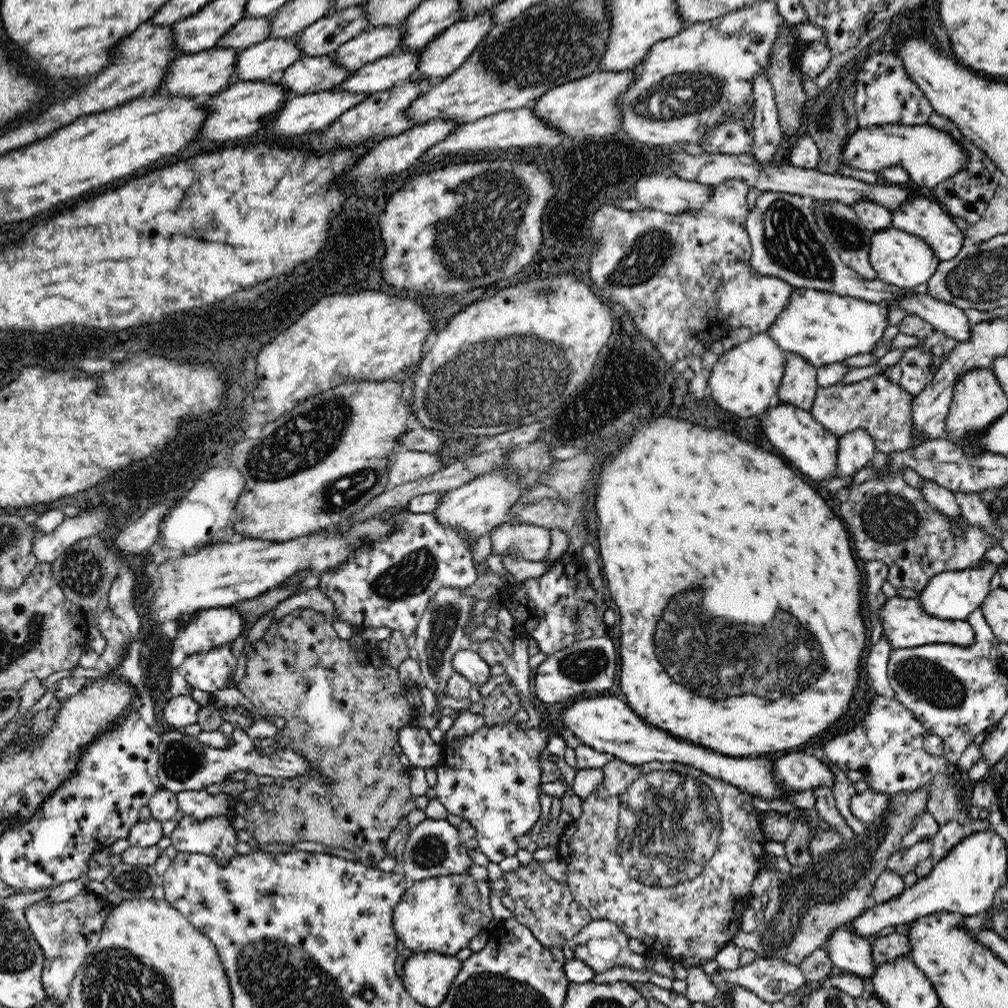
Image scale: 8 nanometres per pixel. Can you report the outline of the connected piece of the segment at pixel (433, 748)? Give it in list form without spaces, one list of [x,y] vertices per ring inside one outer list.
[[[405,727],[398,734],[399,746],[412,767],[436,768],[441,758],[441,745],[430,737],[428,729]]]

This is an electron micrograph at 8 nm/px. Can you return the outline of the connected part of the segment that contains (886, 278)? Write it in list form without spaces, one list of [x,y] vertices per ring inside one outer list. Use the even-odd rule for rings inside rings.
[[[893,227],[878,233],[875,232],[868,258],[877,273],[878,280],[903,289],[927,284],[942,262],[922,238]]]

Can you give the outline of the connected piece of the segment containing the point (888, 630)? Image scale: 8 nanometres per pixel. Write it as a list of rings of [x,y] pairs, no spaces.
[[[890,597],[886,604],[876,612],[876,617],[882,621],[882,635],[890,641],[894,649],[912,648],[924,644],[956,644],[958,646],[972,646],[976,642],[976,635],[972,625],[964,620],[944,620],[930,616],[920,605],[918,599]]]

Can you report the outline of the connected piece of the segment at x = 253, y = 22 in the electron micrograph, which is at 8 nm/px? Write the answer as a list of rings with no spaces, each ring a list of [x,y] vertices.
[[[270,16],[240,20],[232,26],[218,42],[216,47],[234,48],[241,50],[249,46],[264,42],[271,34]]]

